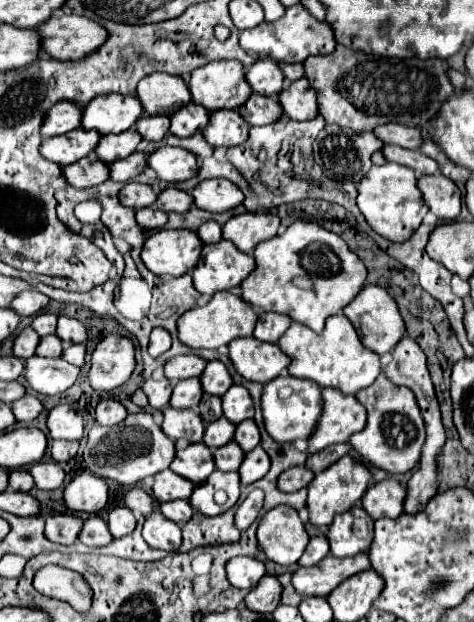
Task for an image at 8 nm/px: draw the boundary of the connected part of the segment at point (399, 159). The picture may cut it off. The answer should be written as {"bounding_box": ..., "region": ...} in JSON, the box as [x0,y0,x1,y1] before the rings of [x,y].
{"bounding_box":[381,145,439,175],"region":[[[383,145],[381,153],[385,157],[385,161],[395,161],[399,165],[405,165],[409,169],[415,171],[415,175],[431,175],[439,169],[439,165],[429,159],[427,155],[423,155],[421,151],[411,151],[411,149],[403,149],[397,145]]]}

